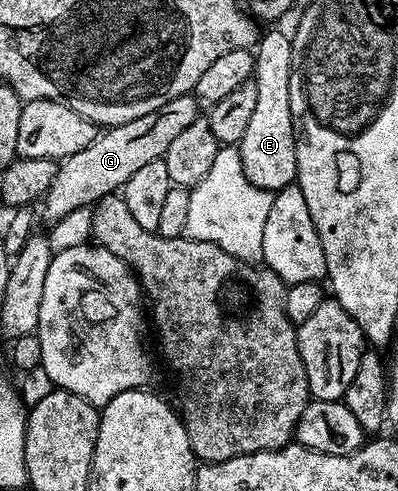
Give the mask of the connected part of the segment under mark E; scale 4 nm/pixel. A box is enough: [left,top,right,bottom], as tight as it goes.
[240,28,296,191]

